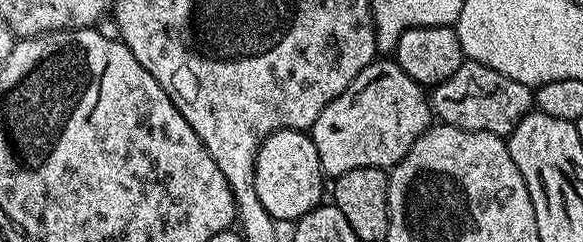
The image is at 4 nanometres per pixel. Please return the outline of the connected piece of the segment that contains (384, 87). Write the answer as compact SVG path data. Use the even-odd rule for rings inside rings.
M394 60L370 62L360 74L355 77L353 84L341 92L341 96L334 98L317 116L314 126L309 133L313 144L317 148L317 156L321 160L321 168L328 179L334 180L345 172L353 172L353 168L366 166L381 166L390 168L404 158L409 148L420 136L430 130L433 125L429 94L424 87L413 80L399 67Z

